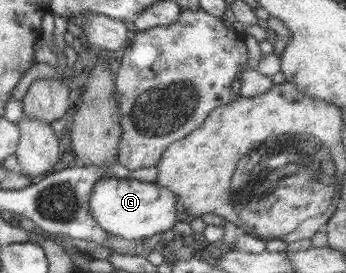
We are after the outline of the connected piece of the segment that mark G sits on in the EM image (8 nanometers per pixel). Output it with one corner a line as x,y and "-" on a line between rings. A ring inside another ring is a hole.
105,177
94,183
88,197
88,210
106,233
125,240
144,240
170,229
176,223
176,196
154,181

